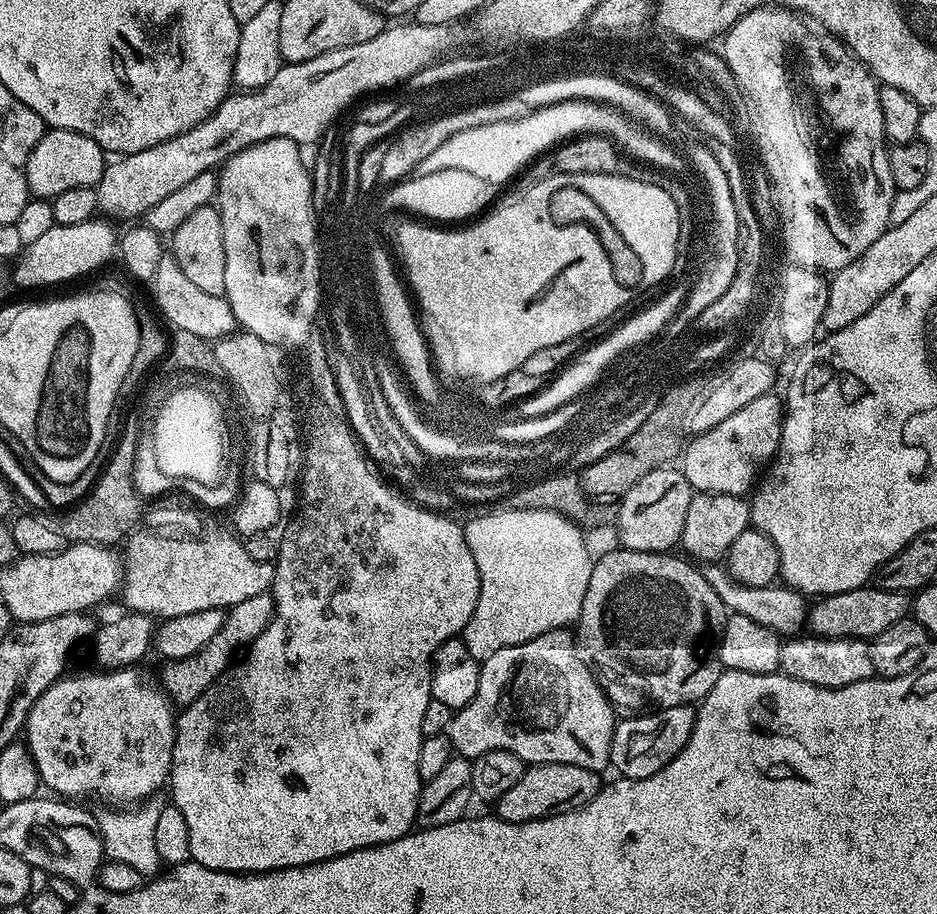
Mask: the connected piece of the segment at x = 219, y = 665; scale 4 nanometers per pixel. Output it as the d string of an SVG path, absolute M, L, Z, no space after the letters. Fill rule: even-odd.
M271 591L254 594L254 598L246 598L246 602L238 602L225 611L224 625L218 630L218 634L214 634L214 638L210 638L210 642L206 642L206 646L202 646L202 650L198 650L198 654L190 658L167 661L163 665L165 668L160 672L159 683L173 705L193 704L222 673L228 671L237 653L247 649L252 641L256 640L258 634L266 630L275 608L276 603L272 601ZM236 651L238 652L235 654Z

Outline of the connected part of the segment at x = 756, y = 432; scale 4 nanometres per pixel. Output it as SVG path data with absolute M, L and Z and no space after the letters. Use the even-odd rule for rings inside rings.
M771 392L754 398L718 426L697 433L682 452L680 469L693 491L747 495L757 483L759 474L769 465L780 448L784 402Z

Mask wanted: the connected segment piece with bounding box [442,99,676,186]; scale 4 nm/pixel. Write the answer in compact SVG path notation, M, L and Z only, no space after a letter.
M568 100L561 104L538 108L516 120L503 120L486 126L474 126L462 130L442 149L443 167L466 170L486 182L503 186L512 175L532 163L545 150L567 141L569 138L587 135L607 138L617 149L642 158L672 161L676 150L650 136L649 131L628 119L623 112L592 100Z

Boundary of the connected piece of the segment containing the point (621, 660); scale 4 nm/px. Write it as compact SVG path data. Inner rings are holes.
M623 546L595 557L590 586L586 586L580 616L574 622L574 647L617 709L629 708L629 713L640 714L645 710L695 705L718 682L722 671L720 635L726 609L722 598L710 590L703 571L684 560L679 560L676 554L635 552Z

